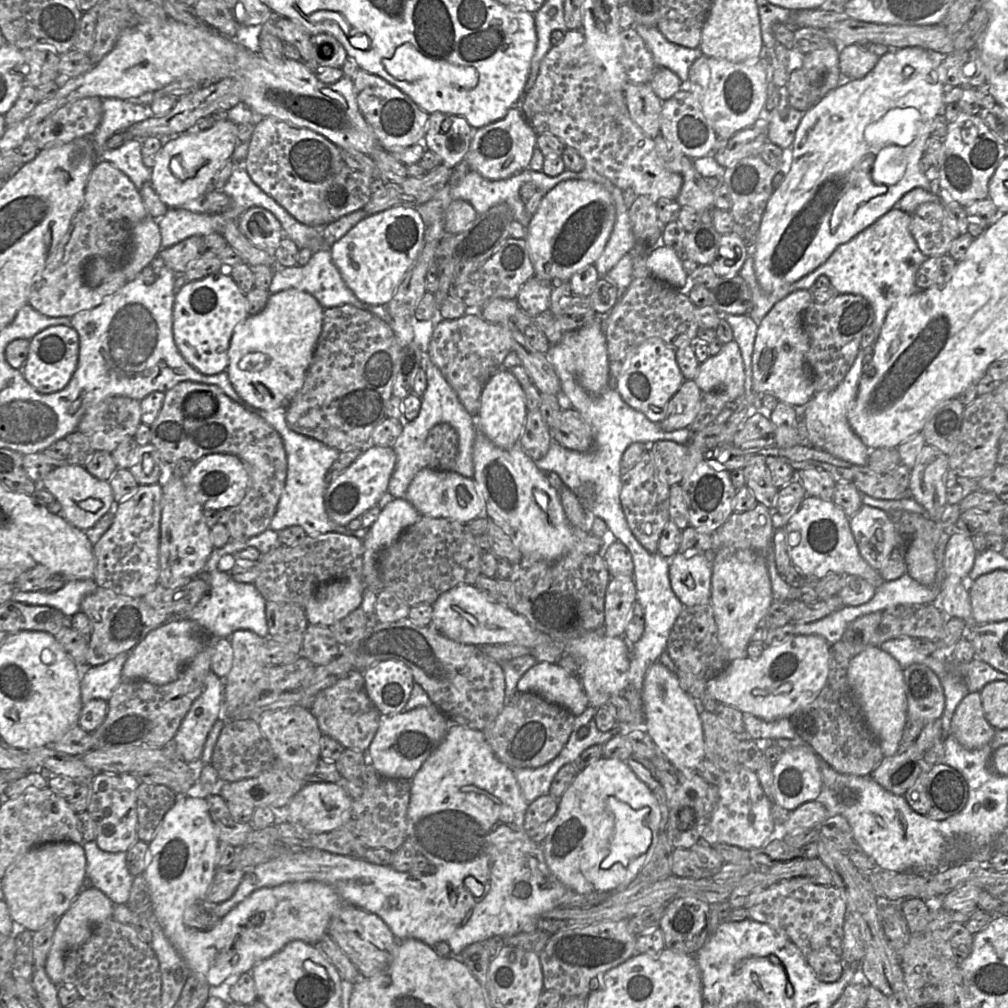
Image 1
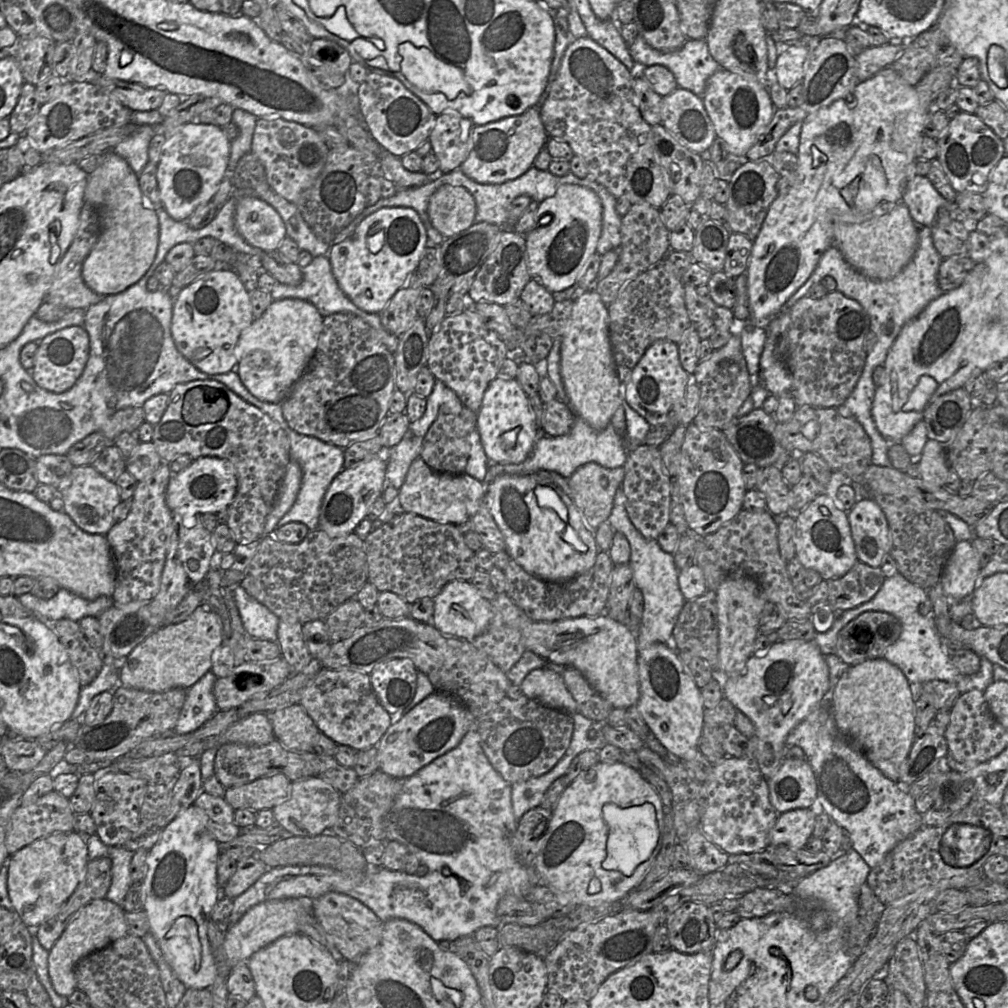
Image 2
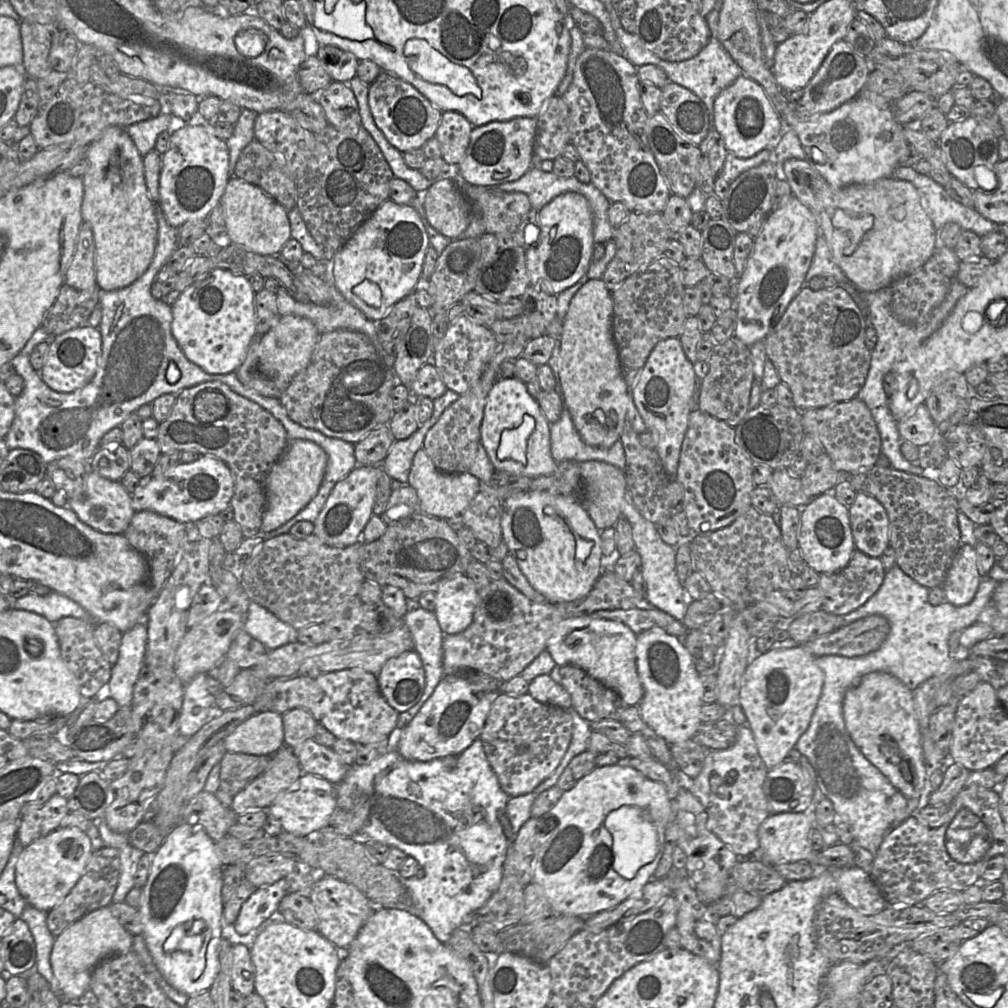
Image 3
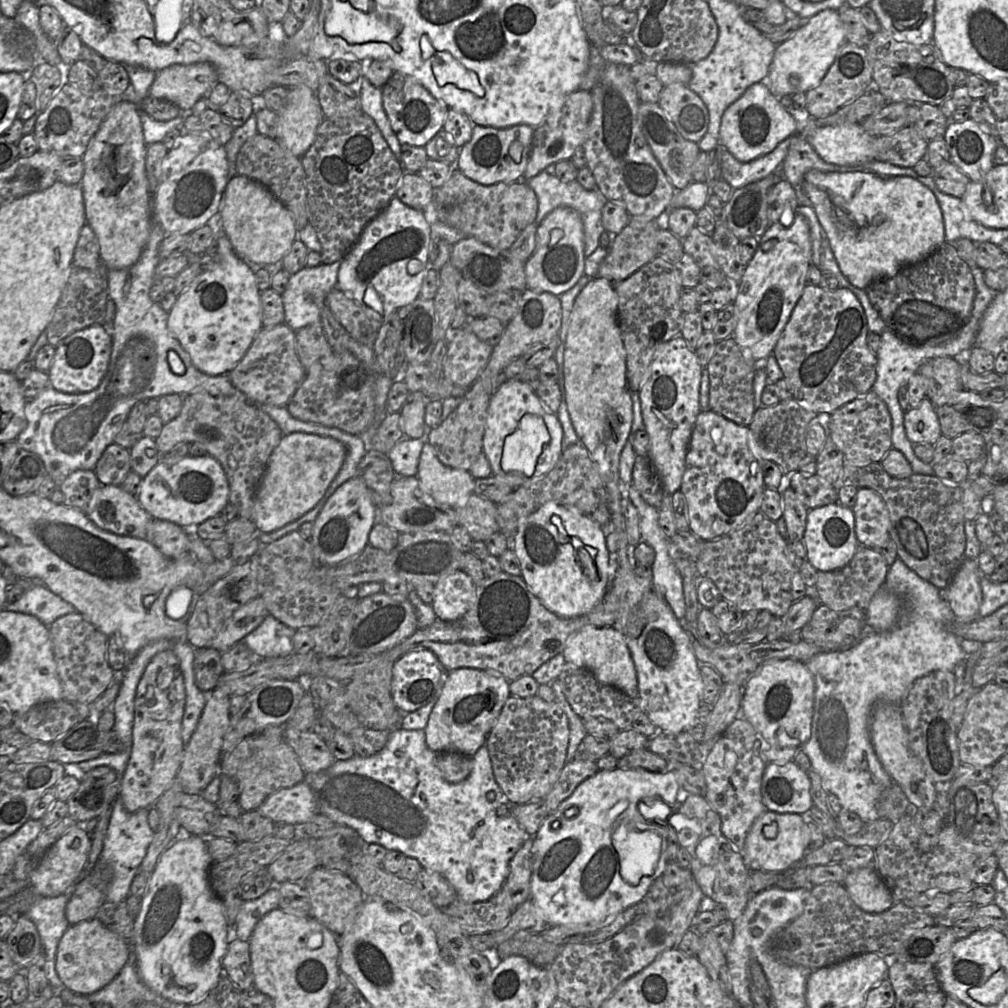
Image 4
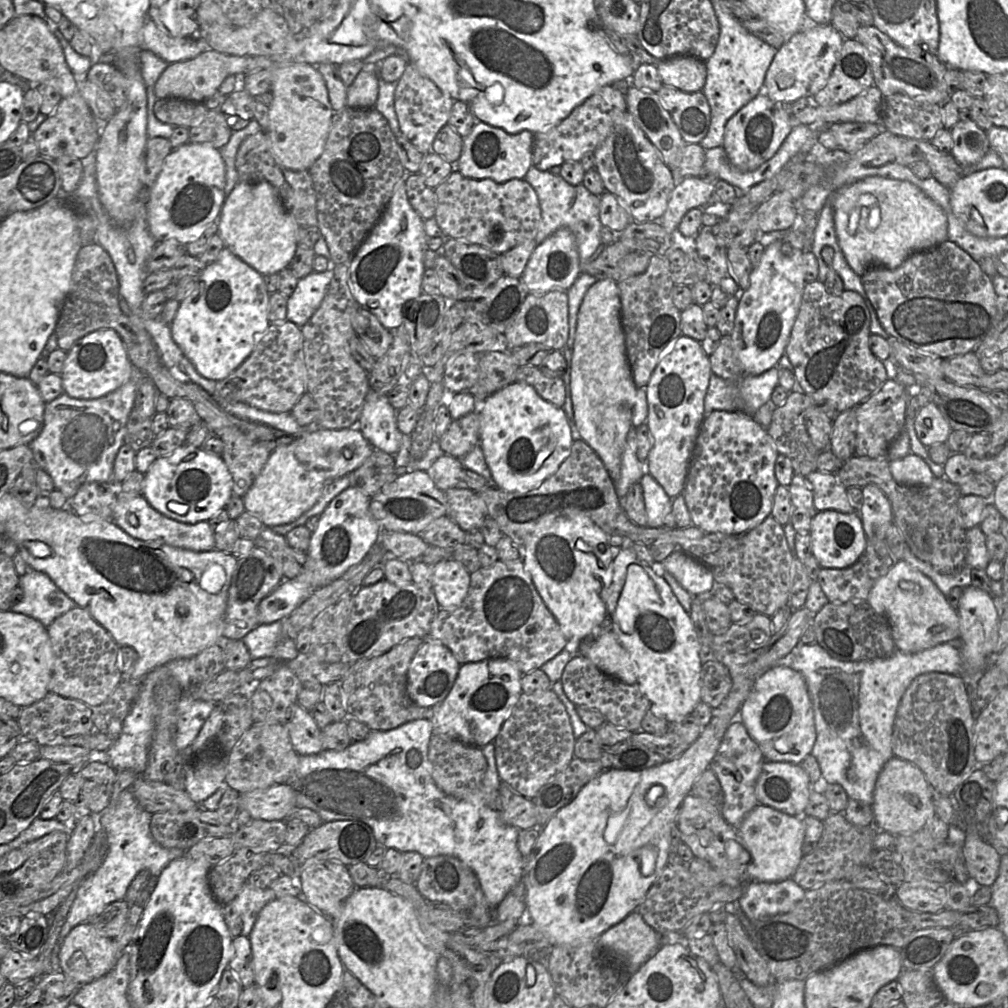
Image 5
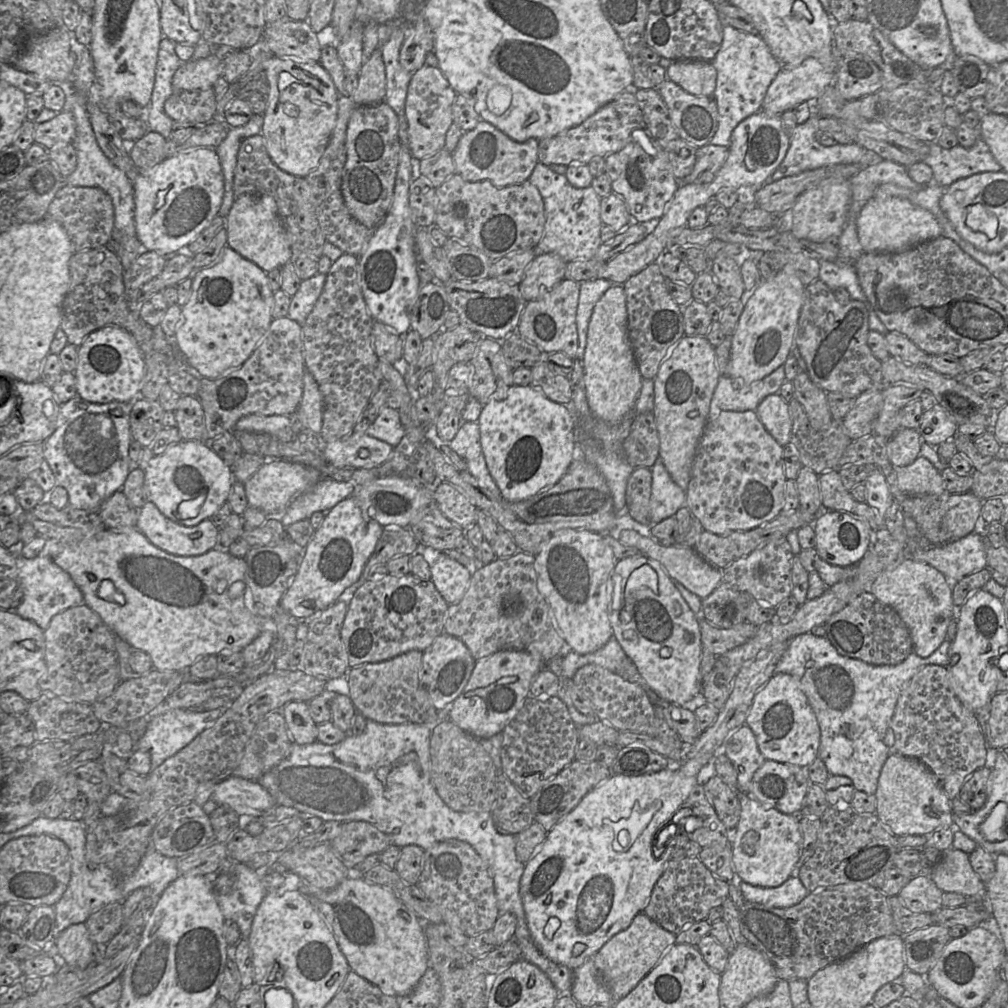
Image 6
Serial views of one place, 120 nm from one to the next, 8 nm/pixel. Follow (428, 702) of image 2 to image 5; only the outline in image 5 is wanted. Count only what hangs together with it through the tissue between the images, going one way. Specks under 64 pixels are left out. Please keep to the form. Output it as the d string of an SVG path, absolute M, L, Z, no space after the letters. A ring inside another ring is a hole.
M502 658L460 665L453 687L432 716L433 733L457 738L479 748L493 742L522 694L521 677L516 665Z

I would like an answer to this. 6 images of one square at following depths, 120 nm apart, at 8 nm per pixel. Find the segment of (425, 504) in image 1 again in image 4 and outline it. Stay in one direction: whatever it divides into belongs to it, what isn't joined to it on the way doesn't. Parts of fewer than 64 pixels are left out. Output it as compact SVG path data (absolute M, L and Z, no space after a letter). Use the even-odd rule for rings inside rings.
M428 441L422 448L416 475L428 494L453 508L463 506L474 493L475 478L470 472L444 465Z

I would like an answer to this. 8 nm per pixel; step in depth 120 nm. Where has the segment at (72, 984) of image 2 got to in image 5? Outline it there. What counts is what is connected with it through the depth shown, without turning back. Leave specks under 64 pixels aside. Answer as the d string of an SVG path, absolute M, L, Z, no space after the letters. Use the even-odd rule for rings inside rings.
M80 923L67 934L61 943L59 960L63 973L80 984L88 984L112 970L119 954L113 939L100 934L89 923Z

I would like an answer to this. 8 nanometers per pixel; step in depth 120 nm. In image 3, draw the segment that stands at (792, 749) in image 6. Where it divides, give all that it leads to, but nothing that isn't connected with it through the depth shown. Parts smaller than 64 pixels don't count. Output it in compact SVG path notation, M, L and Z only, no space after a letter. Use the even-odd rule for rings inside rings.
M788 639L764 653L753 653L742 678L738 705L747 719L767 769L782 763L807 730L821 695L824 673L803 645Z

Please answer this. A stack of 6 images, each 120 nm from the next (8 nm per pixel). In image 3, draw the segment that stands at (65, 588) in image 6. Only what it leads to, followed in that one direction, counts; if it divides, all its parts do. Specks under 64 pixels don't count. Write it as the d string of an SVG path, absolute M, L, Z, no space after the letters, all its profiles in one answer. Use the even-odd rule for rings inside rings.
M54 591L45 596L29 593L17 600L12 600L11 608L34 612L43 616L52 624L64 617L95 621L78 603Z

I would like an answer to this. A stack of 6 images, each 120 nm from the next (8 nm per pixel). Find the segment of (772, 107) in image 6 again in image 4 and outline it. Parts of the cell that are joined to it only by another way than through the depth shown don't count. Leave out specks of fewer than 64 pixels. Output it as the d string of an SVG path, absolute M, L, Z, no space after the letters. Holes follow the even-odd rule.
M826 9L808 20L788 40L777 45L764 83L774 96L794 95L817 87L838 51L846 43L845 28L837 11Z

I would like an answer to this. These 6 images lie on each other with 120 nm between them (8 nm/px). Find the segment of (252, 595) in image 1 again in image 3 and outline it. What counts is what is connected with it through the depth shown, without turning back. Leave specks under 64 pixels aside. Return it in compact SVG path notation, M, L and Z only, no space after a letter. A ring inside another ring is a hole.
M251 600L245 614L243 630L261 642L268 650L298 642L298 629L283 622L272 612Z

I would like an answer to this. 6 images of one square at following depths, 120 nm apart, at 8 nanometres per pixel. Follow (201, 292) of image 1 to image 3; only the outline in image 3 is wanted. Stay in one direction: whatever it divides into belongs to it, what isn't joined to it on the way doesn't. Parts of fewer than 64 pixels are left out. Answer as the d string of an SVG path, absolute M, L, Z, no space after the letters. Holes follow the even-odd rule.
M214 268L180 293L172 305L172 334L186 358L208 374L235 372L245 361L256 333L255 294L247 276Z

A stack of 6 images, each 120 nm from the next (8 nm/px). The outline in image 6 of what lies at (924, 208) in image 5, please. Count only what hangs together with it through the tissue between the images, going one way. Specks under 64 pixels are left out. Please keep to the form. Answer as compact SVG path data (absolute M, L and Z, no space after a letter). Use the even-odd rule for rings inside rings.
M898 197L870 199L860 211L856 225L859 242L868 253L899 253L942 236L939 223L929 211Z

